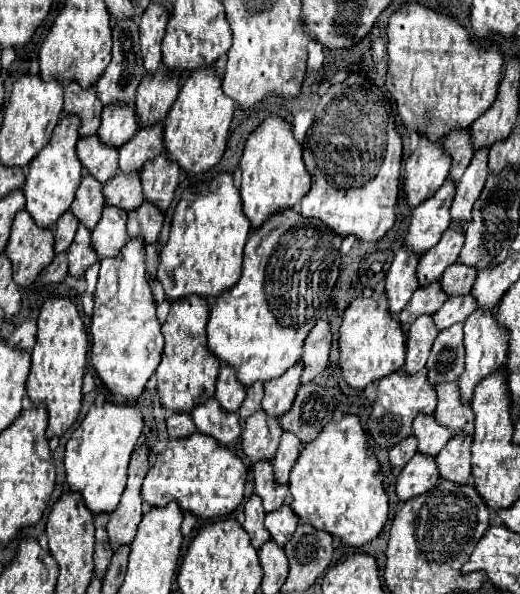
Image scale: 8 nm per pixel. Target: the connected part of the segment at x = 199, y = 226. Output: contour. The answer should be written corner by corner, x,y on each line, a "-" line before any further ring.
221,172
213,176
209,182
193,186
191,194
183,194
183,200
177,204
173,222
171,222
171,234
167,244
163,246
159,254
159,268
155,274
155,280
161,282
165,300
175,302
179,298
187,296
201,296
201,298
217,298
223,292
229,290
231,284
239,282
241,276
241,262
243,262
243,248
249,238
251,224
241,208
241,196
239,190
233,186
233,176
227,172

